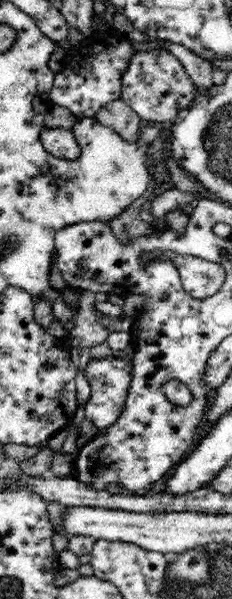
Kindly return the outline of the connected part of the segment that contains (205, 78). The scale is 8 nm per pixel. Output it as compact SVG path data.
M164 41L162 48L174 53L174 55L178 57L178 60L182 63L185 71L188 73L192 84L195 84L197 94L199 91L208 90L208 88L215 86L212 81L213 66L209 60L194 54L185 46L174 44L169 41Z

